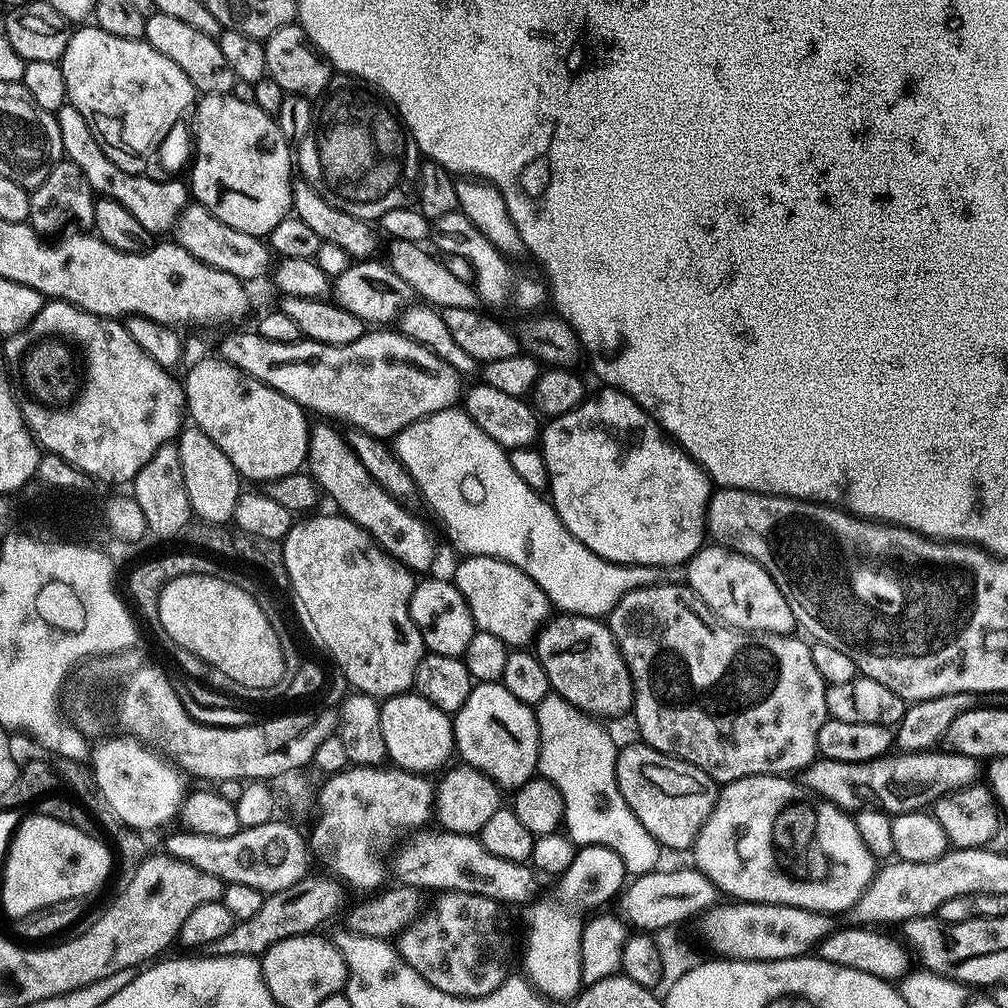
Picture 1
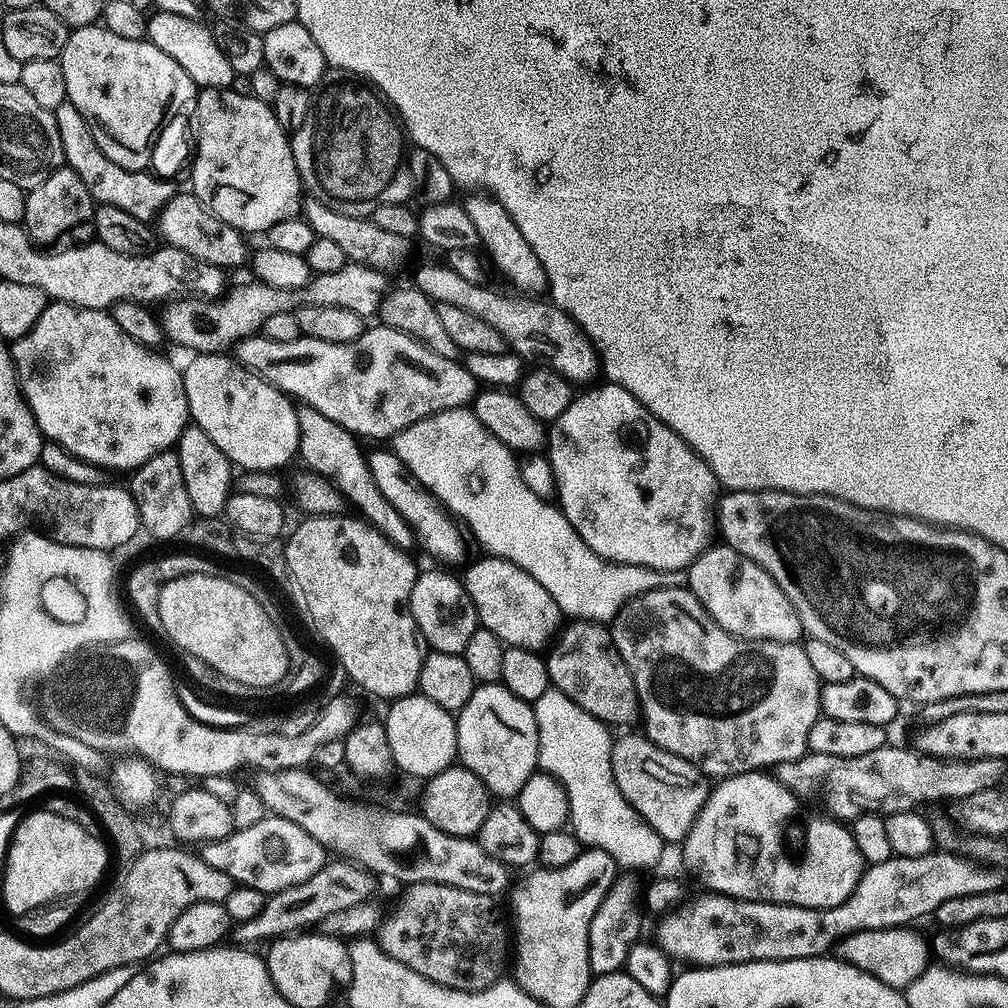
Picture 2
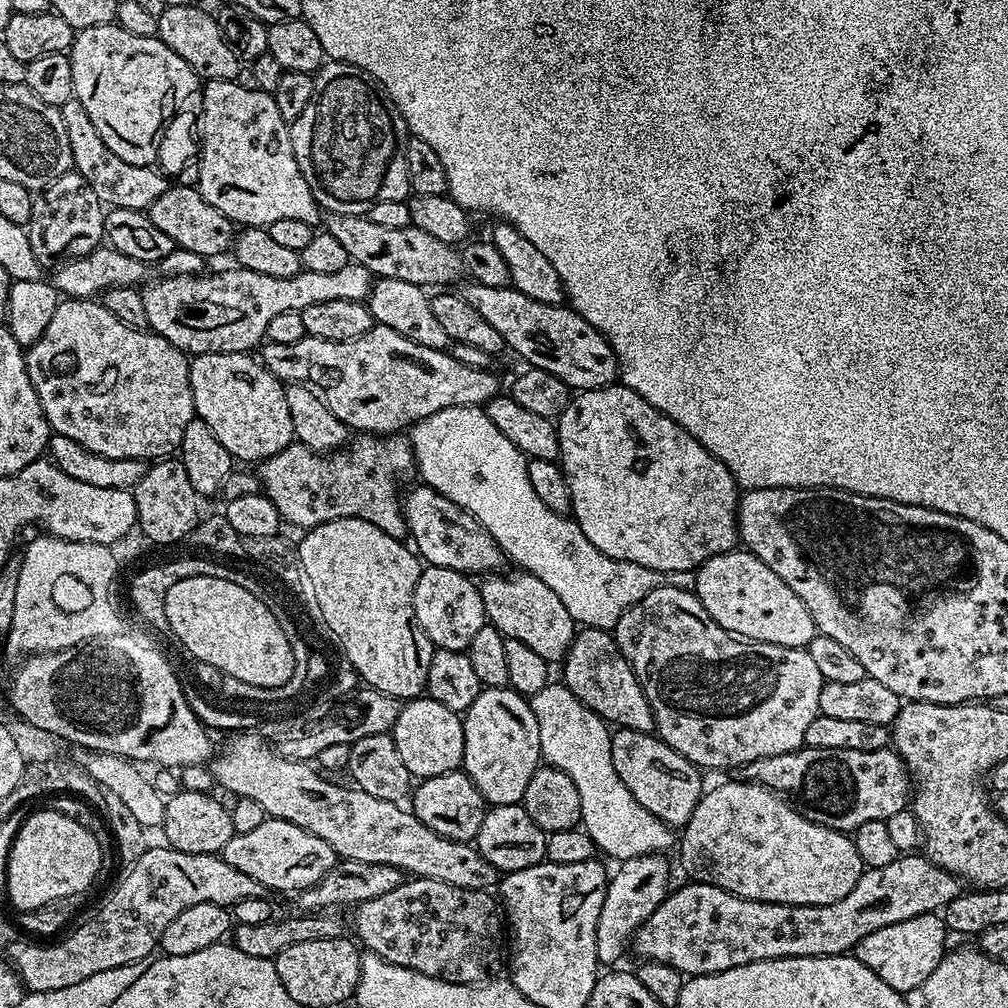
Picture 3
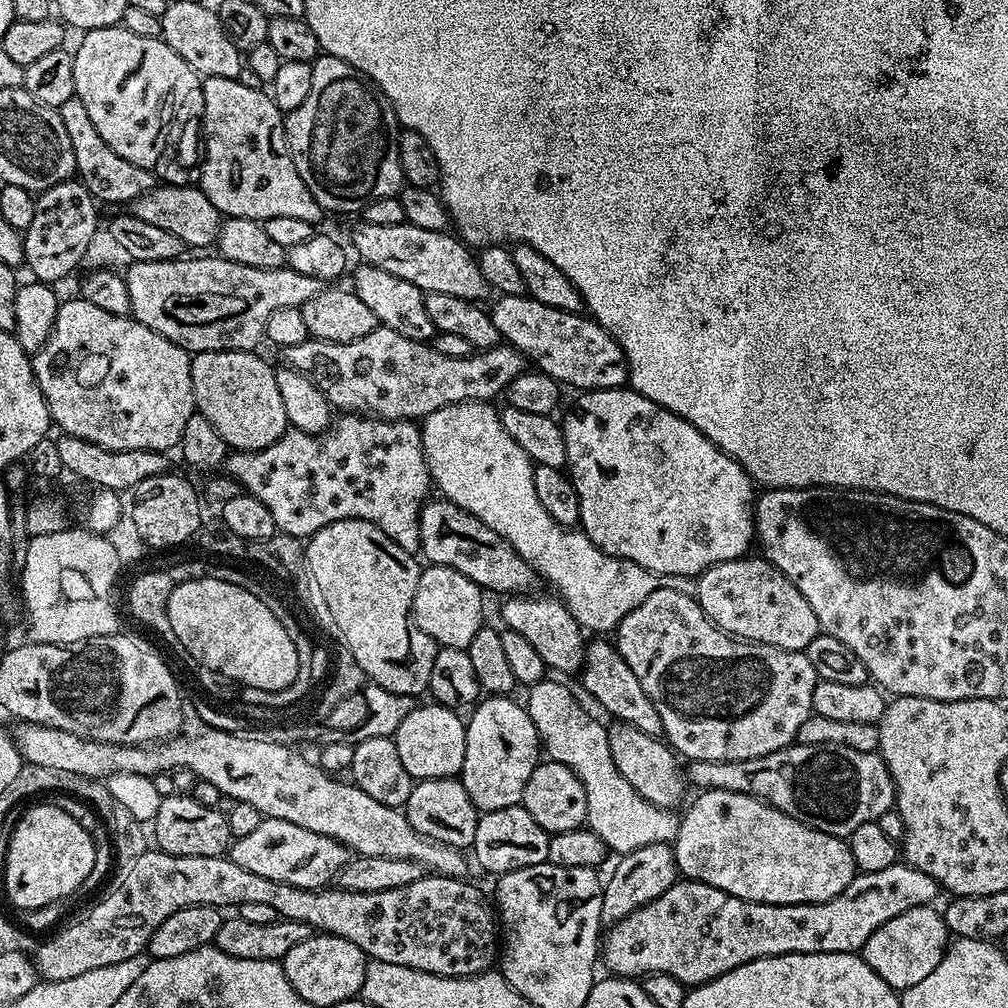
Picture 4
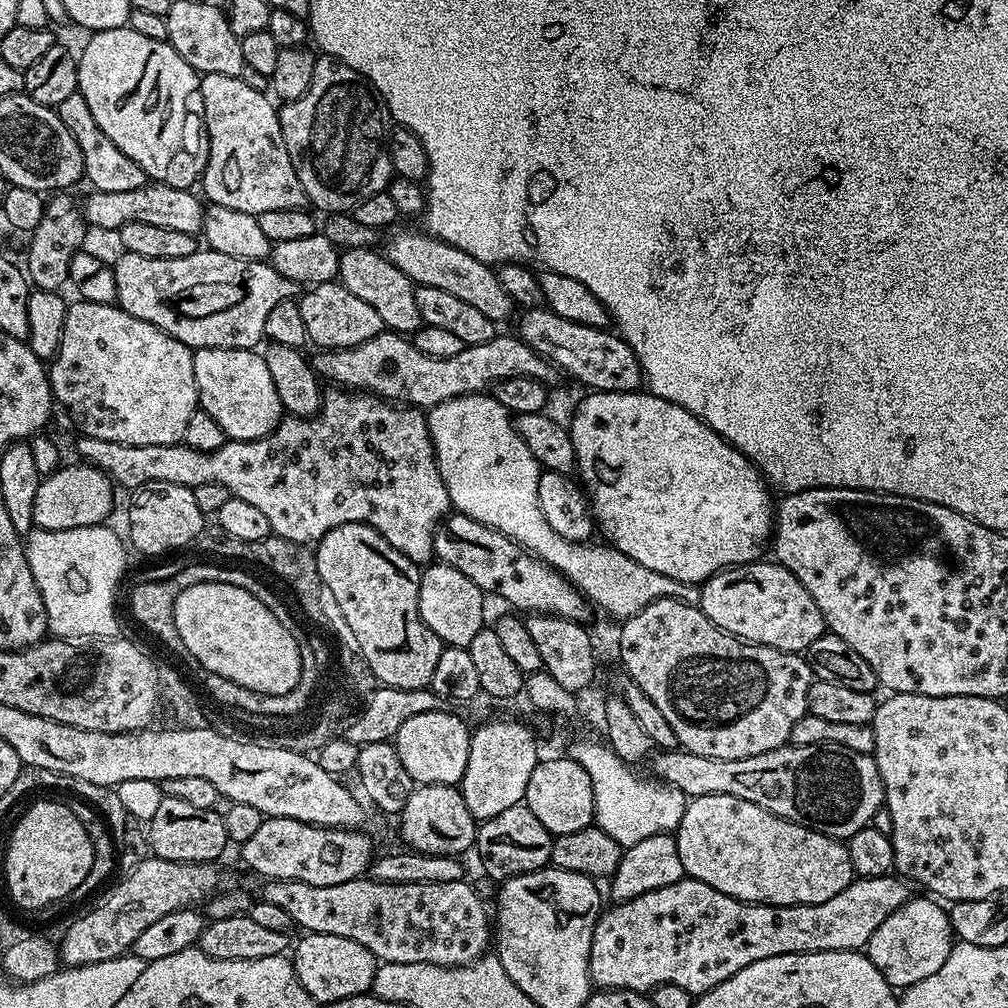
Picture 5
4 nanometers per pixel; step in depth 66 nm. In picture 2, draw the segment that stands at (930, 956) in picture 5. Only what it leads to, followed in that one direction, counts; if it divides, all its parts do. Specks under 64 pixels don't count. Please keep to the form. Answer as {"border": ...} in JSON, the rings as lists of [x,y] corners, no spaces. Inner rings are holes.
{"border":[[[901,926],[898,928],[875,928],[874,930],[862,930],[844,937],[838,945],[839,959],[847,964],[858,966],[871,976],[877,976],[886,986],[897,990],[907,989],[913,984],[926,969],[930,967],[930,944],[924,941],[920,932],[915,932],[915,927]]]}

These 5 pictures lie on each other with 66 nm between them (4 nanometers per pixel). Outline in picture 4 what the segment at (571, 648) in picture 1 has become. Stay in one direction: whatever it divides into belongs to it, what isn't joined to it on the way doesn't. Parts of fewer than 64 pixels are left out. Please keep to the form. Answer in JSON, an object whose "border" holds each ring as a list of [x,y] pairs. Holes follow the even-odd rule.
{"border":[[[596,640],[591,644],[592,641],[583,649],[584,661],[578,673],[578,679],[584,683],[585,690],[612,715],[610,717],[613,721],[629,723],[648,736],[663,737],[662,718],[658,718],[654,702],[650,702],[646,690],[642,690],[642,682],[638,682],[634,670],[626,666],[615,643]]]}

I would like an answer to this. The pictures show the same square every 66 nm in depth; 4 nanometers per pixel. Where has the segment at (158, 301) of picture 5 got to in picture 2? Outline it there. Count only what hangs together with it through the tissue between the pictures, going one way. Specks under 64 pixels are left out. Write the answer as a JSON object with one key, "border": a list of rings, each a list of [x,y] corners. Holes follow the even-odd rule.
{"border":[[[347,262],[340,270],[333,273],[315,273],[312,279],[304,288],[294,290],[278,290],[272,285],[266,285],[259,282],[252,284],[240,284],[233,292],[225,294],[221,300],[212,300],[216,298],[176,298],[171,301],[164,317],[162,327],[165,337],[169,341],[173,340],[176,344],[181,344],[184,348],[193,348],[191,351],[196,354],[220,354],[225,350],[231,349],[240,340],[248,336],[257,335],[263,329],[266,318],[279,312],[295,312],[297,308],[304,305],[310,306],[342,306],[346,310],[354,310],[354,314],[365,318],[375,317],[380,310],[380,304],[383,302],[386,293],[389,291],[389,277],[385,273],[374,270],[370,266],[353,264]]]}

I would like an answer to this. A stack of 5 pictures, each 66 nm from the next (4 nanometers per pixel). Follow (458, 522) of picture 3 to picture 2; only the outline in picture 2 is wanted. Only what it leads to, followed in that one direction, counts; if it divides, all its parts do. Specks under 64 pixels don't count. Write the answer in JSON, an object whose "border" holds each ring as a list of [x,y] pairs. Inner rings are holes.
{"border":[[[384,446],[377,448],[380,448],[377,452],[367,453],[368,469],[378,490],[382,490],[382,498],[386,498],[386,502],[390,502],[390,506],[394,506],[394,510],[398,510],[398,514],[402,514],[402,518],[410,526],[415,543],[421,544],[436,560],[463,565],[464,555],[468,552],[468,544],[464,541],[465,529],[458,523],[457,517],[440,503],[439,498],[433,492],[423,488],[413,478],[410,470],[399,460],[395,451],[388,449],[387,452]]]}

